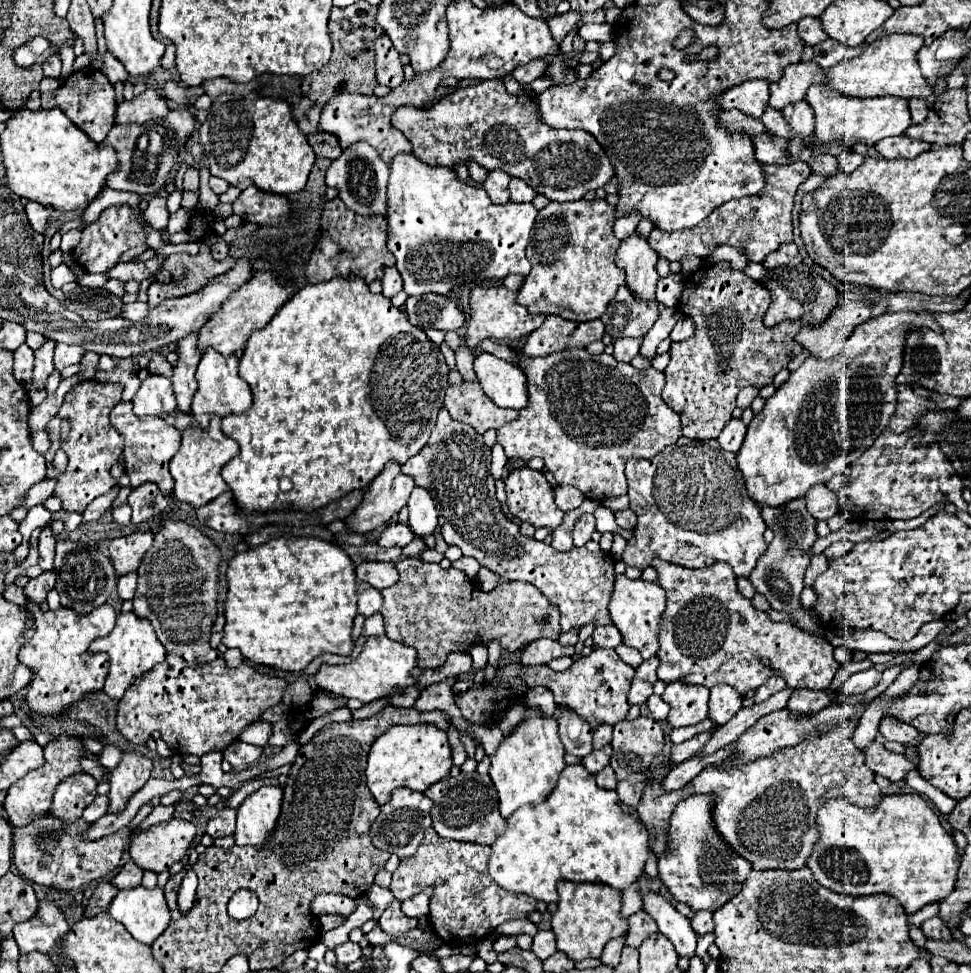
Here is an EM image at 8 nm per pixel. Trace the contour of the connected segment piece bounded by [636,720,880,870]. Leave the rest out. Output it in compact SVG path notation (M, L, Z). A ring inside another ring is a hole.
M846 720L842 724L828 726L828 730L822 730L818 736L806 738L798 742L796 746L782 748L780 752L766 756L756 762L748 762L742 766L734 766L732 770L718 770L714 766L704 768L690 784L686 784L682 790L676 792L664 792L660 780L668 774L668 766L660 766L658 770L648 772L648 788L640 798L638 804L638 816L646 824L650 838L656 838L652 842L654 854L662 854L666 850L666 828L668 818L674 810L674 806L684 800L690 794L714 794L716 806L714 806L714 822L718 832L724 836L724 840L746 860L752 862L752 868L766 870L766 868L802 868L806 864L806 858L812 852L812 846L816 842L816 810L820 804L828 798L844 798L856 806L870 808L880 802L880 788L874 782L874 772L870 772L864 766L864 754L858 750L852 742L854 730L858 720Z

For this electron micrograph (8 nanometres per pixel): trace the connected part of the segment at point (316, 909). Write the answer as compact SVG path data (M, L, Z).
M320 894L310 902L310 912L314 916L322 914L344 914L348 916L356 908L354 900L342 894Z

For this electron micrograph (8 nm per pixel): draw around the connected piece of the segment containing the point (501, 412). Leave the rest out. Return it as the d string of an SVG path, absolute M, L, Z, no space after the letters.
M462 382L460 386L448 386L444 406L454 420L474 426L480 434L484 434L488 428L498 430L518 416L516 410L498 408L482 392L478 382Z

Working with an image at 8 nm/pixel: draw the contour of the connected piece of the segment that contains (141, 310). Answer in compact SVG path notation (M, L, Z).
M132 302L124 306L124 318L128 320L146 320L146 312L148 312L148 304L146 302Z

